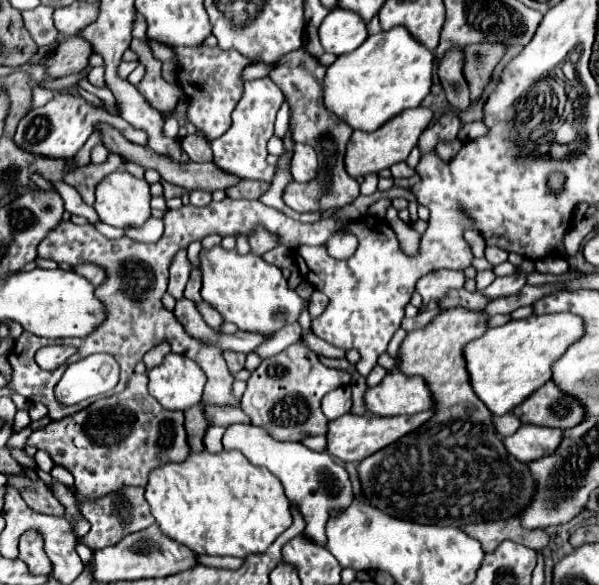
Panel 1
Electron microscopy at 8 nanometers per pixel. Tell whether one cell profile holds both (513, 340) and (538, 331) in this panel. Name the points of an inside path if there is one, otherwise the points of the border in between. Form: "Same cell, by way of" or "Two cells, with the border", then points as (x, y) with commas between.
Same cell, by way of (532, 329)

